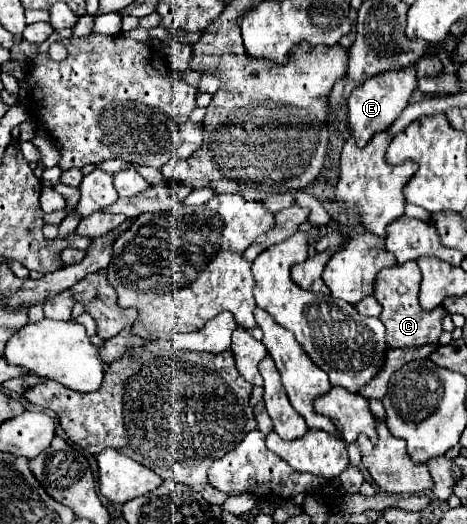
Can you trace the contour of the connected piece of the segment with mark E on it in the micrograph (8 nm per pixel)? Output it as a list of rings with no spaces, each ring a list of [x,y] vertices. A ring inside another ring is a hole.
[[[411,65],[399,71],[383,71],[351,91],[351,97],[347,101],[347,125],[357,147],[365,147],[375,133],[385,131],[399,117],[399,113],[407,107],[407,101],[415,87],[417,87],[417,77]]]

